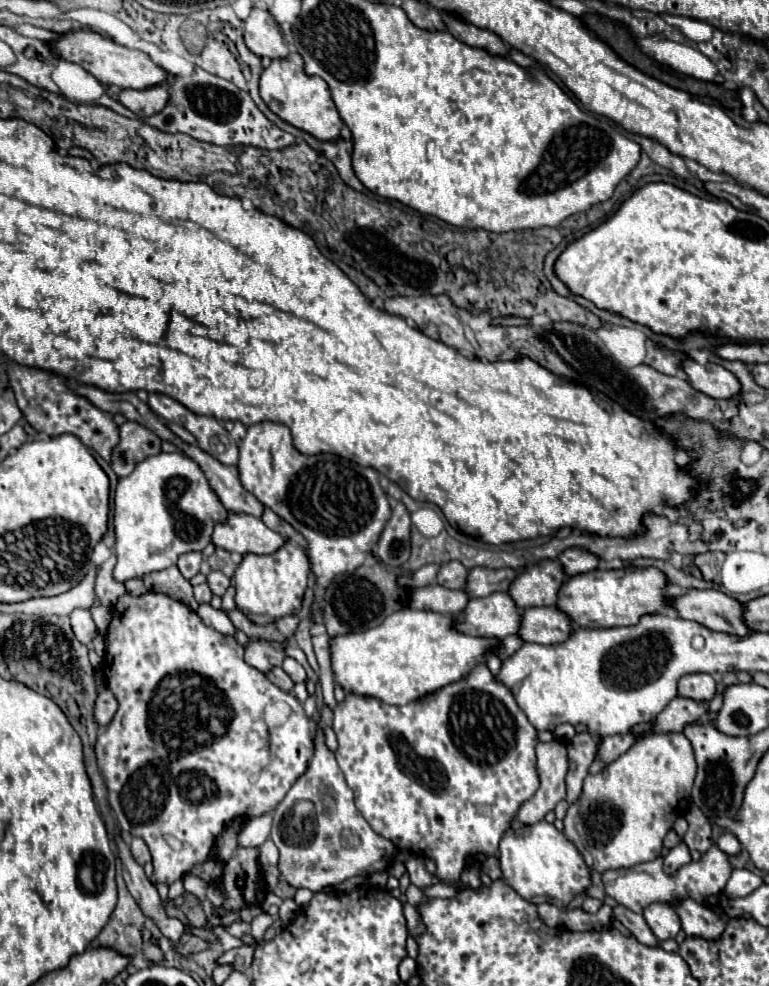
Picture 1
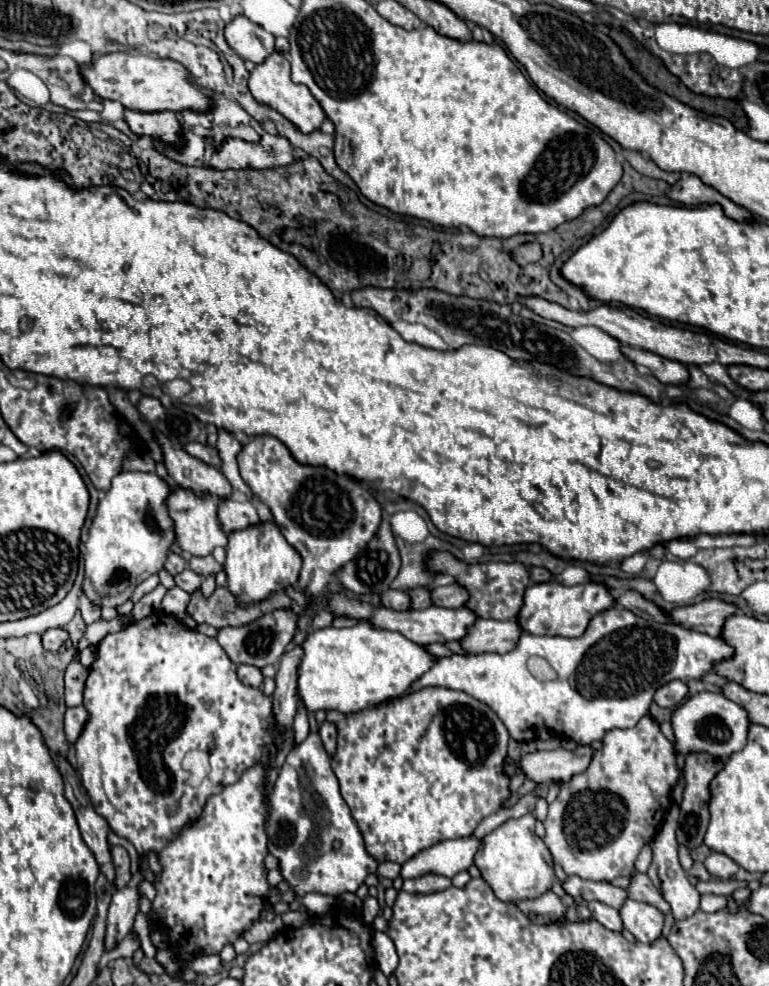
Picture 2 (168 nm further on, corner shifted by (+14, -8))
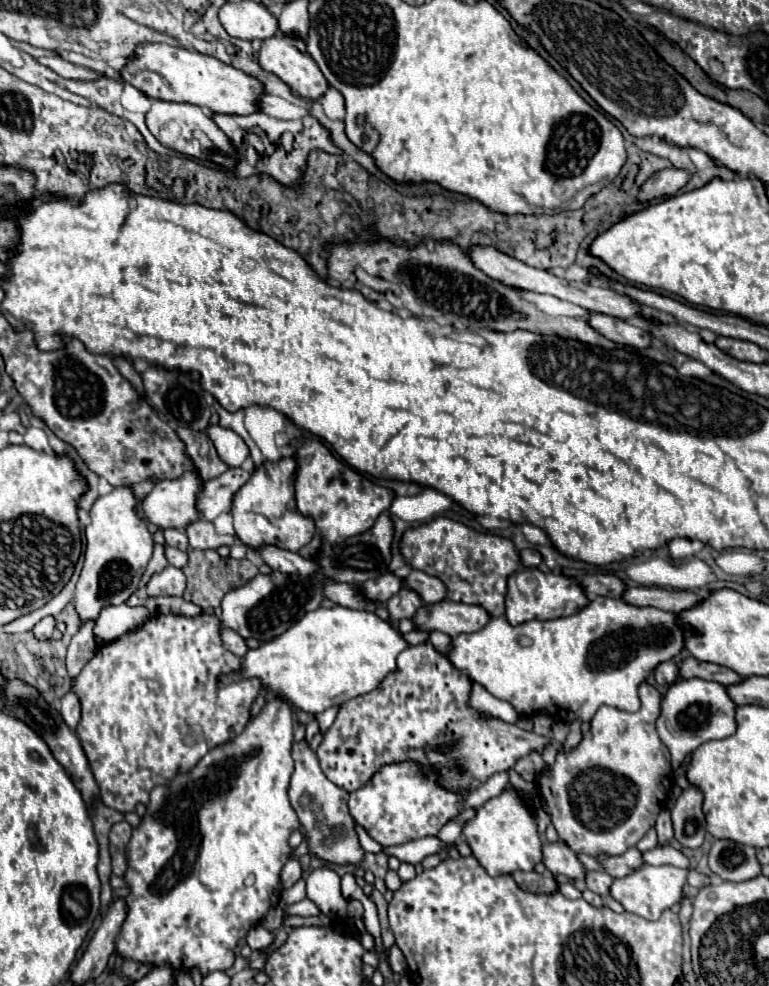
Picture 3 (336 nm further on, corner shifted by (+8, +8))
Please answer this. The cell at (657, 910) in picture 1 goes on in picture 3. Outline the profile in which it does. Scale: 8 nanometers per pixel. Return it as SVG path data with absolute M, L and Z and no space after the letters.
M643 864L641 868L637 868L635 872L623 876L623 878L615 878L611 884L611 898L615 898L627 912L633 912L641 918L647 920L657 920L661 916L663 910L671 908L677 902L677 894L681 894L683 884L687 882L687 870L675 868L675 866L649 866Z

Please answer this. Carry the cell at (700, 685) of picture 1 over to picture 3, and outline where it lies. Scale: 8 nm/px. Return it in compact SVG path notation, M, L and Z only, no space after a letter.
M663 662L655 668L655 682L665 686L665 684L673 684L677 680L677 664L675 662Z

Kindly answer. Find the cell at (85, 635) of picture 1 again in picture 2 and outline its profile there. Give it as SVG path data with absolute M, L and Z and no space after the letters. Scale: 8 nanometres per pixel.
M51 628L43 634L43 646L47 650L59 650L65 644L65 640L69 640L69 634L63 628Z

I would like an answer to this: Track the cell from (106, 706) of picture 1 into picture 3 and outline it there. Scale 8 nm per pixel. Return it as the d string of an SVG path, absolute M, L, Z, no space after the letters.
M69 692L69 694L65 694L65 696L59 700L59 704L61 704L61 716L63 716L65 724L67 724L71 730L75 730L75 726L79 724L79 718L81 718L79 698L77 698L73 692Z

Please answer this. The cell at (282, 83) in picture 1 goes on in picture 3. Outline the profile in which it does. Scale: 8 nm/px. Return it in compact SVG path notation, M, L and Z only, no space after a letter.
M279 32L271 38L267 38L259 50L259 64L263 70L277 74L295 94L303 96L305 100L319 100L329 86L323 72L315 64L315 60L309 56L305 42L295 36L287 36L287 34Z

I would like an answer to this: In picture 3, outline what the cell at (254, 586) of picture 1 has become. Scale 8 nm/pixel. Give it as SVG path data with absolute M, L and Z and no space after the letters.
M279 458L277 462L267 462L263 468L255 468L251 478L237 490L233 498L233 520L235 532L243 544L251 548L259 548L265 544L273 544L291 552L299 552L313 536L315 522L309 516L303 516L295 504L295 458Z

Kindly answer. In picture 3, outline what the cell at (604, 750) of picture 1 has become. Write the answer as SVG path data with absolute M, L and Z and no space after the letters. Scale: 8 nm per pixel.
M431 642L401 652L397 668L399 672L391 672L375 692L341 704L333 726L323 734L317 748L321 770L345 792L363 788L383 764L395 764L395 760L431 764L447 788L475 790L493 774L513 768L531 750L541 752L549 744L547 736L525 732L503 720L491 720L491 716L479 716L475 708L467 708L471 696L469 676L451 668Z

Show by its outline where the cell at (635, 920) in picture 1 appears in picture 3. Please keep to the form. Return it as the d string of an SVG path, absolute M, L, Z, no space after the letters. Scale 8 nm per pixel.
M587 870L585 872L585 884L591 892L599 894L599 896L609 896L609 886L611 886L613 878L607 876L605 872L597 872L597 870Z

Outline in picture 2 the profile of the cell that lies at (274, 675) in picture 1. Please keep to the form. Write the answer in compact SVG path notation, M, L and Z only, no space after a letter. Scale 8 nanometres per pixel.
M239 666L237 668L237 674L239 674L239 680L247 686L253 686L253 688L259 688L263 684L263 674L259 668L255 666Z

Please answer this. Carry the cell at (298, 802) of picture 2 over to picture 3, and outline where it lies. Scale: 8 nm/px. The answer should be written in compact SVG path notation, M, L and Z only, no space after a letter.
M305 740L293 744L293 760L295 760L295 772L291 778L289 798L299 816L301 826L305 828L305 834L309 836L311 852L331 864L359 864L365 852L359 844L359 838L353 828L355 822L347 808L349 794L339 786L335 786L331 780L327 780L315 752L309 748Z

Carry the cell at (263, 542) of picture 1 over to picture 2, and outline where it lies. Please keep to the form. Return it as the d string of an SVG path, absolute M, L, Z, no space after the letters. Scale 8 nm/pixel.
M175 488L167 498L167 508L169 508L169 516L175 522L177 546L181 546L183 552L189 552L191 556L209 556L217 546L221 548L227 546L227 532L219 522L217 502L213 502L211 498L199 498L189 490Z

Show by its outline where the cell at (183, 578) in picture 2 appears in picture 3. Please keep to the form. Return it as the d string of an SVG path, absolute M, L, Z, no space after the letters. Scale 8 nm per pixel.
M165 546L165 556L167 556L167 562L175 568L183 568L187 564L187 554L181 552L179 548L171 548L171 546Z

